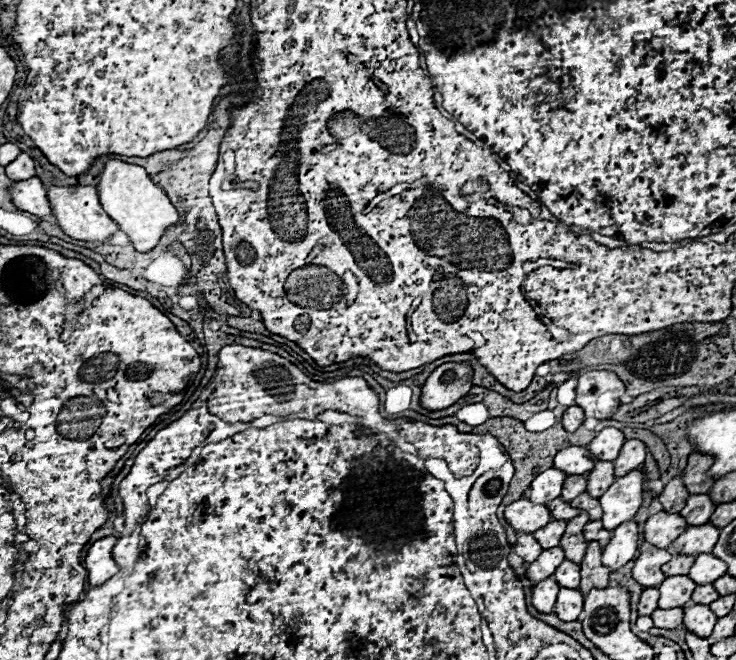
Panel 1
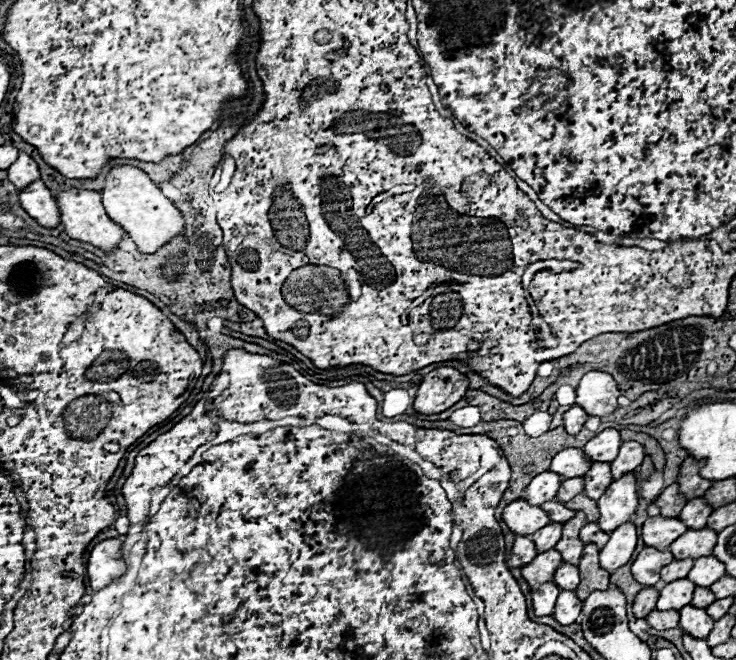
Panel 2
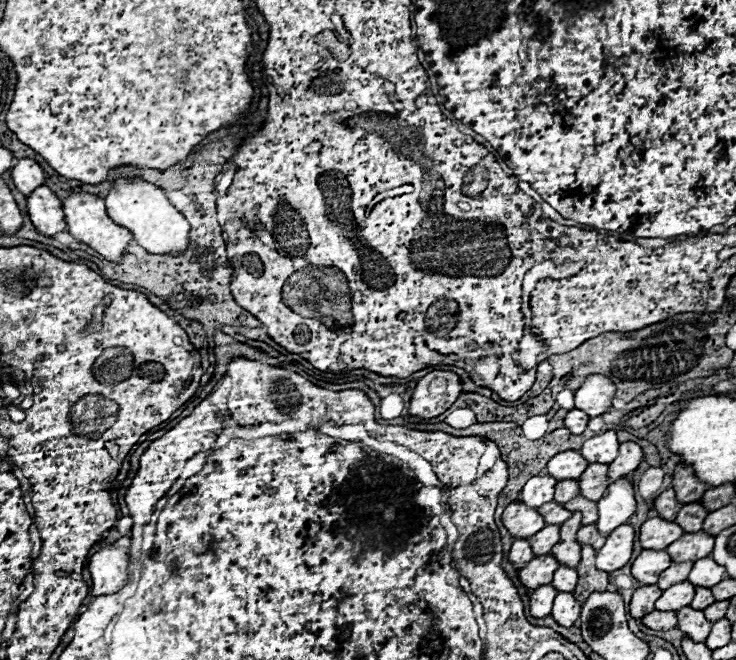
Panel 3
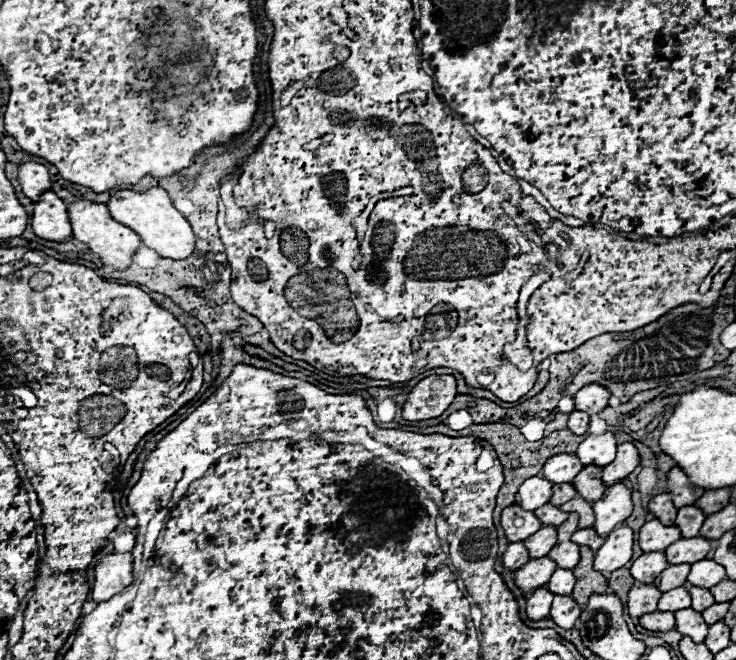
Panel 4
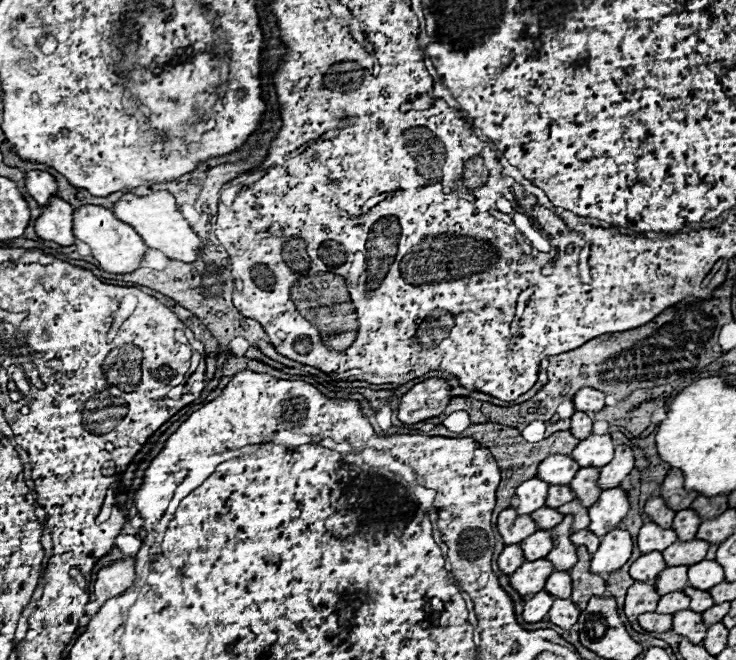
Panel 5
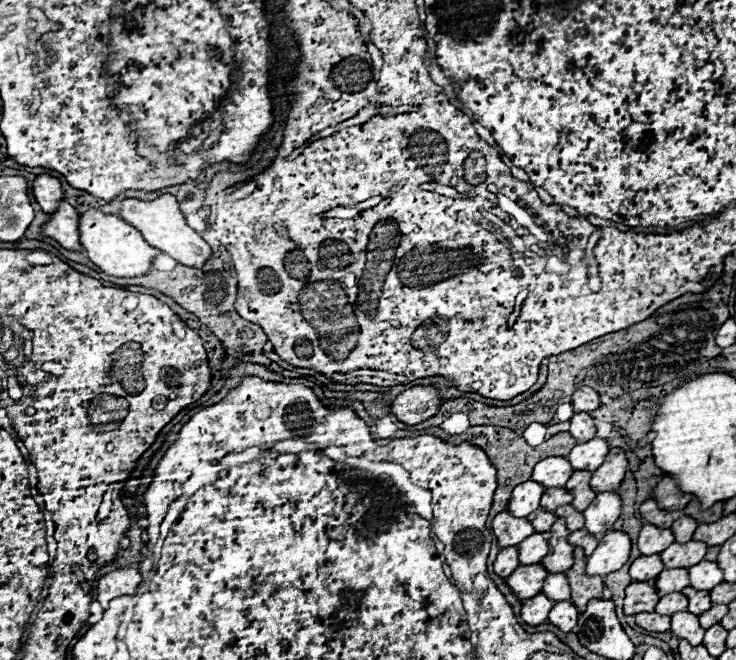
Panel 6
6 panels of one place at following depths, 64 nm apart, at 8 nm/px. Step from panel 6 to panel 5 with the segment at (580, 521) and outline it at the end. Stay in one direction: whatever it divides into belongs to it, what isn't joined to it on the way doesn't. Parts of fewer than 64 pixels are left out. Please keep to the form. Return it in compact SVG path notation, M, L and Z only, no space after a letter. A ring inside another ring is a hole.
M574 498L572 502L568 502L568 504L560 506L560 508L558 508L558 512L560 512L560 514L572 514L572 516L574 516L574 524L572 524L572 530L574 530L574 532L588 528L588 524L590 524L588 508L586 508L586 506L582 506L582 504L580 504L580 500L576 500L576 498Z

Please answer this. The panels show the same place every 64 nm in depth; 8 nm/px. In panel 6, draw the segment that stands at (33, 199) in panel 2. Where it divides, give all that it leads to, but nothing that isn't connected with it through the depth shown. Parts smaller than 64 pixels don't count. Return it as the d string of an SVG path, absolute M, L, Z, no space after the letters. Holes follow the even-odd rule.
M64 200L58 210L48 214L48 220L42 224L42 234L54 238L66 250L80 250L78 236L78 212Z

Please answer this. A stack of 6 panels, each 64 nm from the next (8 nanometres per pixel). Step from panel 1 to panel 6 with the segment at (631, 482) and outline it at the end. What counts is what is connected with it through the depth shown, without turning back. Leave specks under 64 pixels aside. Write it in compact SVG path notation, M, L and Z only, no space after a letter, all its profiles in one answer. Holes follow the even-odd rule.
M600 492L596 500L584 510L586 516L586 530L594 536L604 536L614 528L614 522L622 514L622 498L620 494Z

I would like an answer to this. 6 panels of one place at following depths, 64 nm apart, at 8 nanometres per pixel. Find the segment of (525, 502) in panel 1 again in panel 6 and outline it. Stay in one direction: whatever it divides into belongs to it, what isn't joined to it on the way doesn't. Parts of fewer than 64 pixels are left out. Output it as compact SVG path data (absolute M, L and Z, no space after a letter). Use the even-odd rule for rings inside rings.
M508 510L496 514L496 518L492 522L492 530L494 530L494 534L498 538L498 544L502 548L516 546L524 538L528 538L530 534L536 532L536 530L532 530L532 524L526 518L516 518Z

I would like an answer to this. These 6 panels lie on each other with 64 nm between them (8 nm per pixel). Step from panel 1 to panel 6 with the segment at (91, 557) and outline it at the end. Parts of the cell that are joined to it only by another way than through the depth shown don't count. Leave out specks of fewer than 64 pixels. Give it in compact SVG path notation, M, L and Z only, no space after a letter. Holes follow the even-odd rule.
M118 568L114 572L108 572L104 574L100 580L98 580L98 602L102 604L102 608L108 606L108 602L112 598L118 598L118 596L124 596L124 594L134 594L136 586L140 584L140 574L136 568Z

